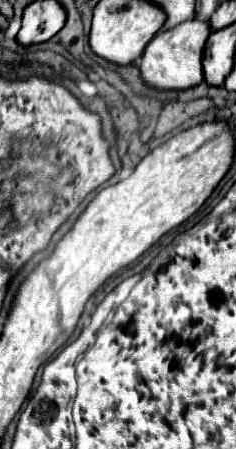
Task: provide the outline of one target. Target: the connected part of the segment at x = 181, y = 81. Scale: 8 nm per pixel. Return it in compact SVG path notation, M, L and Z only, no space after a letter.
M197 16L191 20L185 20L169 30L163 30L157 34L145 48L141 56L141 76L149 86L155 88L169 88L169 90L181 90L197 86L203 80L203 48L211 34L209 22L199 20Z

